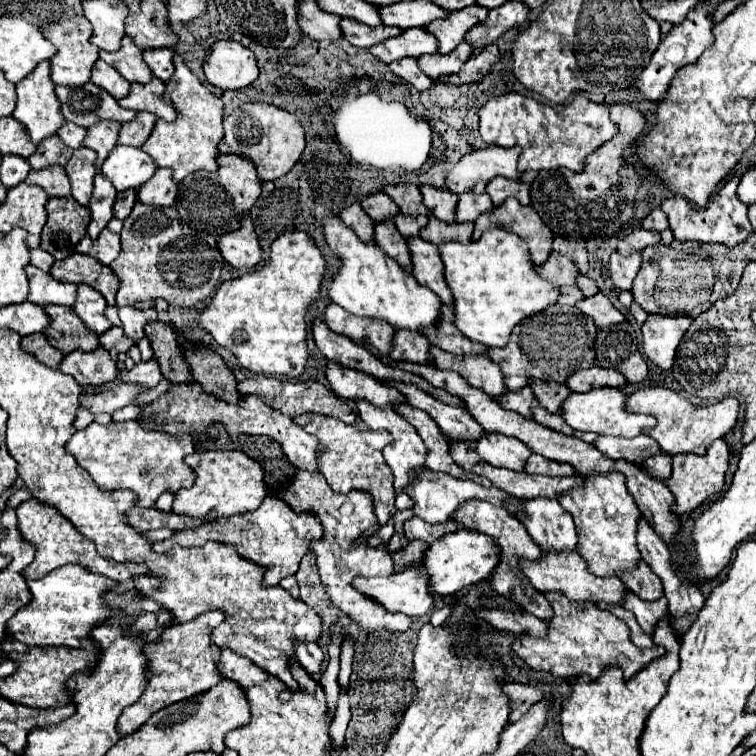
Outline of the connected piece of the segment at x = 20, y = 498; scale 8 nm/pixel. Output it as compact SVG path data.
M16 489L16 491L12 491L12 495L8 497L8 501L6 501L6 507L12 507L12 509L16 509L20 503L24 503L24 501L28 501L32 495L30 495L30 491L26 491L26 489Z

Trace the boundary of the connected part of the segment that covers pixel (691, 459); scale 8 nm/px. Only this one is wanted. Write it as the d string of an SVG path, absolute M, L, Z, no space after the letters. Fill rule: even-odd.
M716 439L706 455L702 457L696 457L696 455L674 455L672 457L672 477L668 479L668 489L672 491L674 495L674 505L672 505L672 511L676 515L682 515L682 513L690 513L694 511L700 503L704 503L708 497L716 495L722 491L724 487L724 473L728 469L728 459L730 459L730 453L728 453L728 445L722 441L722 439Z

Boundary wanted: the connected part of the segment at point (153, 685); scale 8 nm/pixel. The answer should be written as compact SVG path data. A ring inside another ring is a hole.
M208 611L188 623L172 625L162 633L158 643L142 647L142 653L146 655L146 689L142 693L142 699L138 699L130 707L126 707L126 711L122 711L116 727L120 737L138 731L156 711L172 703L190 699L194 695L206 693L220 681L220 675L216 671L216 661L220 659L220 647L212 643L210 631L218 627L222 621L224 615L220 611Z

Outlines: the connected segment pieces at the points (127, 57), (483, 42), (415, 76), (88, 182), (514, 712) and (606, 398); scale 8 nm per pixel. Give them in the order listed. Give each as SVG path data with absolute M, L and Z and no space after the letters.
M124 37L120 49L114 53L100 51L100 59L118 69L130 83L148 83L152 79L152 71L142 59L142 49L136 47L130 37Z
M508 1L496 9L490 9L488 17L482 23L474 25L466 33L464 41L472 47L486 47L494 43L500 35L504 35L508 29L512 29L514 25L524 23L528 11L530 9L518 1Z
M404 57L400 61L392 61L388 67L390 67L390 71L394 75L402 77L406 83L414 85L418 91L424 91L426 87L430 87L434 83L428 75L422 75L422 71L418 71L416 59L412 59L412 57Z
M80 147L74 151L70 163L66 165L66 173L72 183L72 197L80 205L88 205L90 195L92 195L92 181L96 175L96 153L92 149Z
M506 683L504 685L504 695L510 699L510 719L508 725L516 723L534 703L542 699L542 693L536 687L530 685L520 685L520 683Z
M600 387L588 393L572 393L562 401L562 417L576 431L592 431L598 435L614 435L614 437L634 437L640 435L646 427L654 427L654 419L650 415L634 415L624 411L626 395L614 387Z

